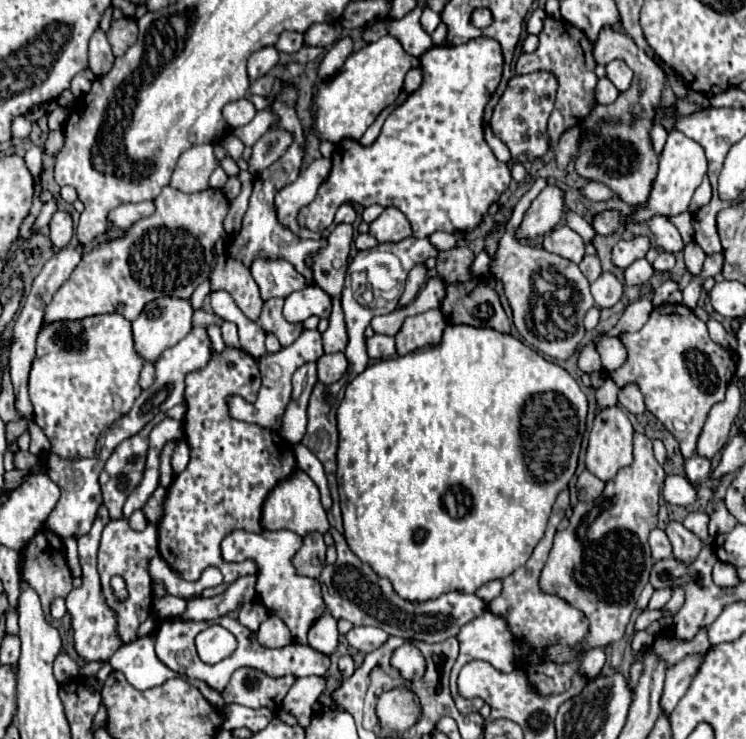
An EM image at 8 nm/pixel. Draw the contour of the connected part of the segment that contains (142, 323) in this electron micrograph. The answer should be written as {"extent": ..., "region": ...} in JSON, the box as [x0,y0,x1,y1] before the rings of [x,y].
{"extent":[132,296,192,362],"region":[[[162,296],[146,304],[146,308],[132,322],[132,326],[134,326],[132,332],[138,354],[148,362],[156,362],[166,348],[178,344],[192,330],[192,306],[188,300],[174,300],[172,296]]]}

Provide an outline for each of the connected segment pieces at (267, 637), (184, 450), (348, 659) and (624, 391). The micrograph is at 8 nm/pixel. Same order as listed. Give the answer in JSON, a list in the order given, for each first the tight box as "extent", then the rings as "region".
[{"extent":[256,614,292,648],"region":[[[270,614],[268,620],[264,620],[264,622],[260,624],[260,630],[258,630],[256,634],[258,634],[258,642],[260,642],[262,646],[268,646],[268,648],[282,648],[282,646],[288,646],[288,644],[292,642],[290,630],[288,630],[286,624],[284,624],[278,616],[274,616],[274,614]]]},{"extent":[172,440,190,476],"region":[[[186,440],[176,442],[174,452],[172,452],[172,474],[174,474],[174,476],[178,476],[178,474],[186,468],[188,460],[190,460],[190,448],[188,448]]]},{"extent":[338,656,354,680],"region":[[[342,656],[340,660],[338,660],[338,670],[340,670],[340,674],[342,674],[342,678],[346,680],[346,678],[350,678],[352,676],[352,672],[354,672],[354,660],[352,660],[352,656]]]},{"extent":[618,384,646,414],"region":[[[626,384],[620,388],[620,398],[618,402],[632,414],[642,414],[646,410],[644,406],[644,398],[642,398],[642,392],[636,384]]]}]

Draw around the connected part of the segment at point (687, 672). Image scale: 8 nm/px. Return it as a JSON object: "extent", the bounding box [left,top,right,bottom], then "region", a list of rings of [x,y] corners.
{"extent":[660,656,704,714],"region":[[[686,656],[682,662],[678,662],[674,668],[670,668],[666,672],[666,680],[664,680],[664,692],[662,692],[662,700],[660,700],[660,708],[662,708],[662,714],[670,714],[678,700],[686,694],[694,674],[698,672],[698,666],[702,662],[704,656]]]}

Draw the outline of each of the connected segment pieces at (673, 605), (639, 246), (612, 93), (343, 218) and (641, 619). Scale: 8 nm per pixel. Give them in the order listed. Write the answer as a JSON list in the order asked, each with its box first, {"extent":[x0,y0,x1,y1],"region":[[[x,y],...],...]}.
[{"extent":[662,587,685,616],"region":[[[677,587],[671,599],[662,608],[664,611],[668,612],[670,616],[674,616],[676,612],[681,608],[685,600],[684,589],[682,587]]]},{"extent":[612,236,650,270],"region":[[[636,236],[634,240],[626,242],[626,240],[620,240],[614,248],[612,248],[612,264],[618,266],[620,270],[626,270],[632,262],[640,260],[646,256],[650,248],[650,240],[644,238],[644,236]]]},{"extent":[596,78,618,104],"region":[[[600,78],[598,86],[596,86],[596,102],[598,104],[612,104],[618,98],[618,90],[616,86],[608,80],[608,78]]]},{"extent":[334,203,356,225],"region":[[[349,203],[342,204],[337,210],[334,224],[337,225],[343,222],[353,224],[354,218],[356,218],[356,212],[354,212],[353,206]]]},{"extent":[634,610,662,630],"region":[[[644,610],[634,622],[634,630],[644,630],[652,620],[660,620],[660,618],[662,618],[660,610]]]}]

